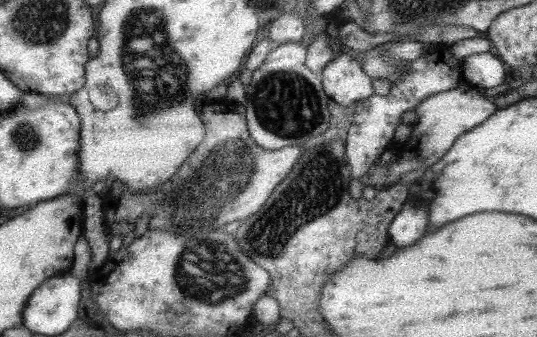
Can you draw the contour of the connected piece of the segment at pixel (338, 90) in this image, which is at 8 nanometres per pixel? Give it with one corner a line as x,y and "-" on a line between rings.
341,51
320,73
324,92
338,105
351,106
373,94
372,77
358,63
358,54

